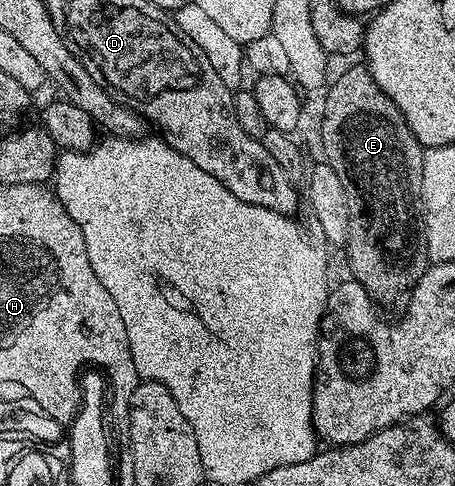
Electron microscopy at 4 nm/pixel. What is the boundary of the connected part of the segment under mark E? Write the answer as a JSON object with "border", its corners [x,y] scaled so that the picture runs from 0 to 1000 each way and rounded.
{"border":[[[807,134],[774,136],[767,144],[756,144],[738,160],[738,171],[730,179],[719,179],[721,195],[712,202],[712,245],[703,251],[703,292],[712,298],[712,317],[719,331],[743,354],[743,370],[752,370],[752,387],[760,395],[760,420],[769,428],[769,469],[765,471],[765,547],[774,553],[771,570],[791,580],[804,593],[804,601],[815,605],[829,623],[862,621],[870,611],[895,607],[914,578],[925,572],[934,556],[941,553],[945,537],[941,533],[938,502],[932,496],[932,453],[927,447],[927,418],[923,397],[927,395],[927,337],[932,335],[934,302],[923,298],[923,290],[901,272],[884,230],[875,230],[875,214],[831,181],[822,156],[809,146]]]}

